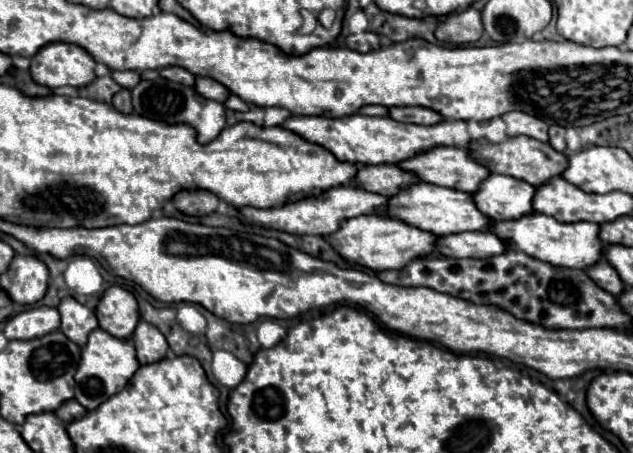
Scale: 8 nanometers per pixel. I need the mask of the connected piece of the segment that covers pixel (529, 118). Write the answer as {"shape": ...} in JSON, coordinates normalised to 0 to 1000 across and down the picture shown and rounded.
{"shape":[[[804,245],[791,258],[801,276],[801,298],[804,302],[817,302],[817,298],[833,298],[839,307],[848,311],[867,311],[864,302],[864,285],[867,276],[842,254],[833,254],[826,245]]]}

